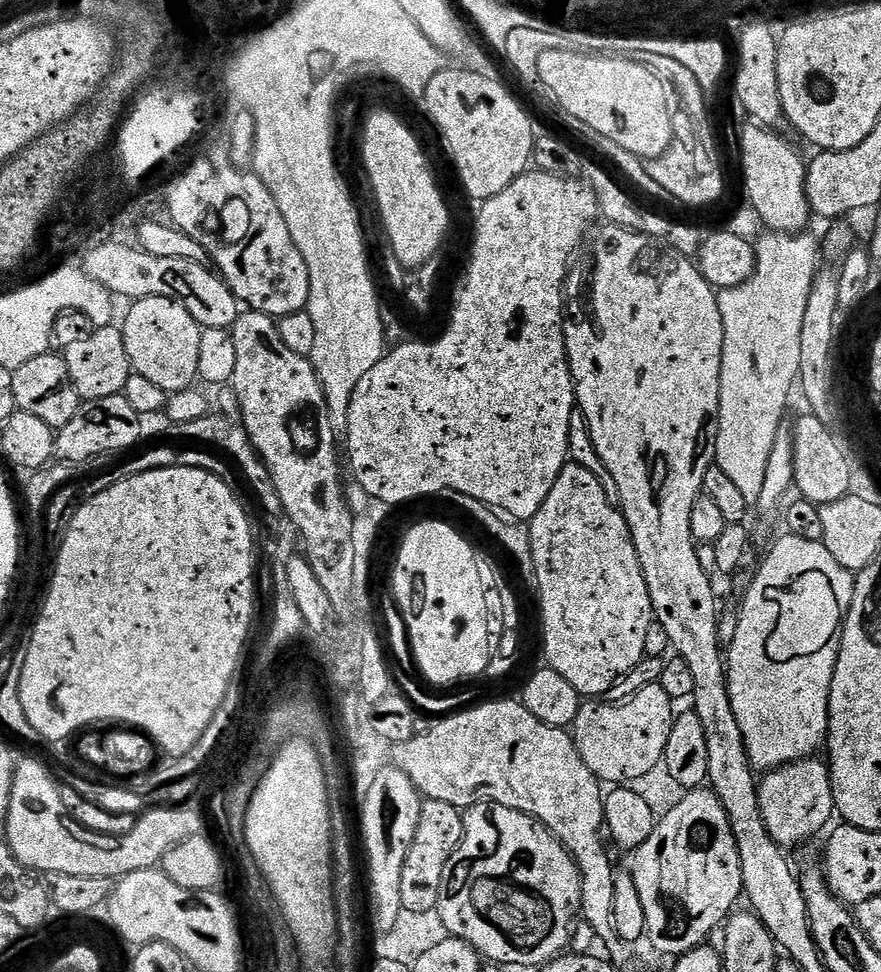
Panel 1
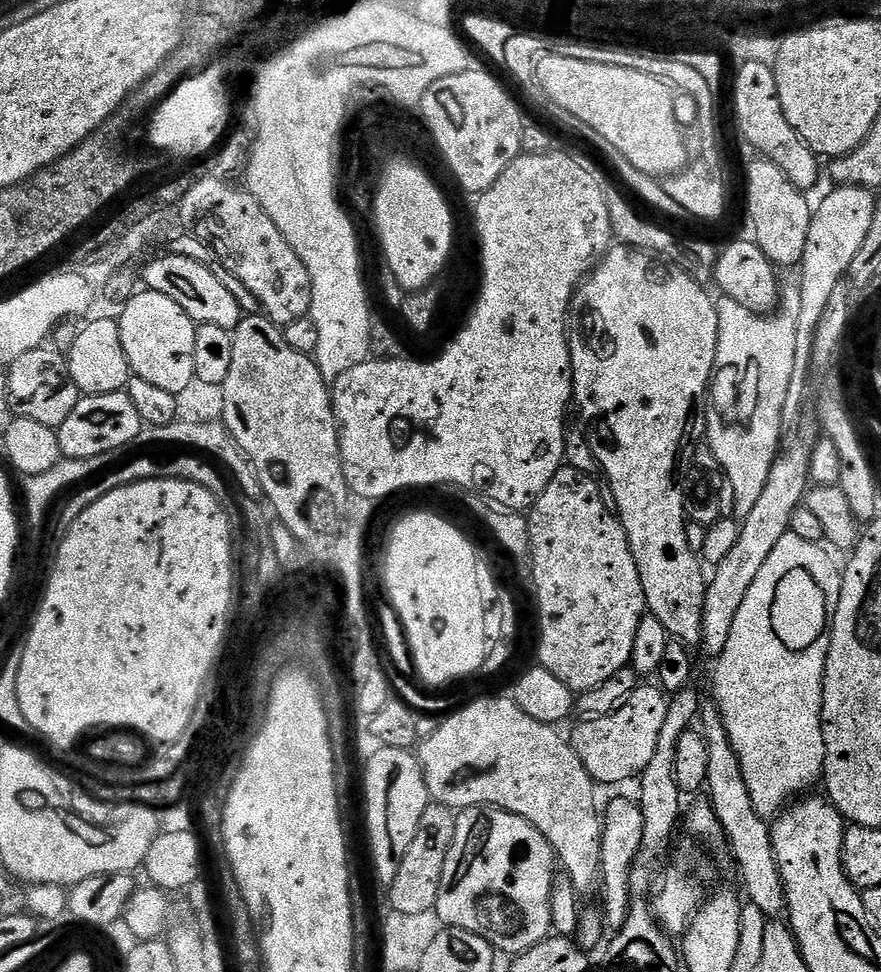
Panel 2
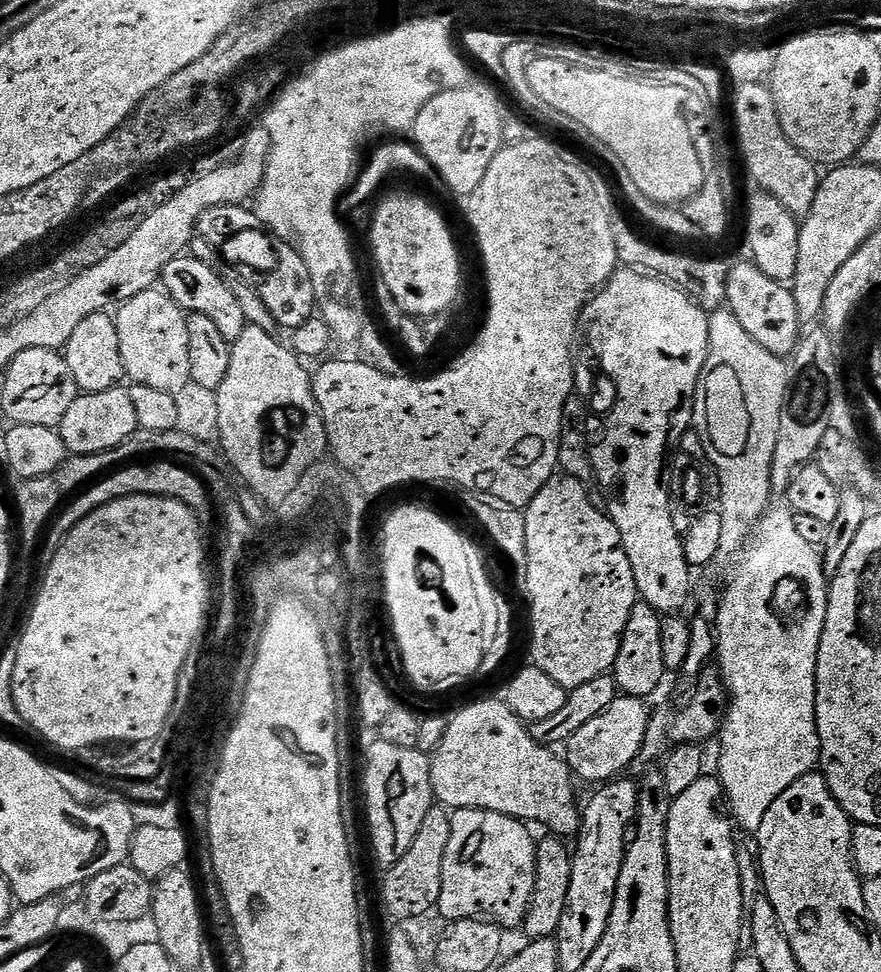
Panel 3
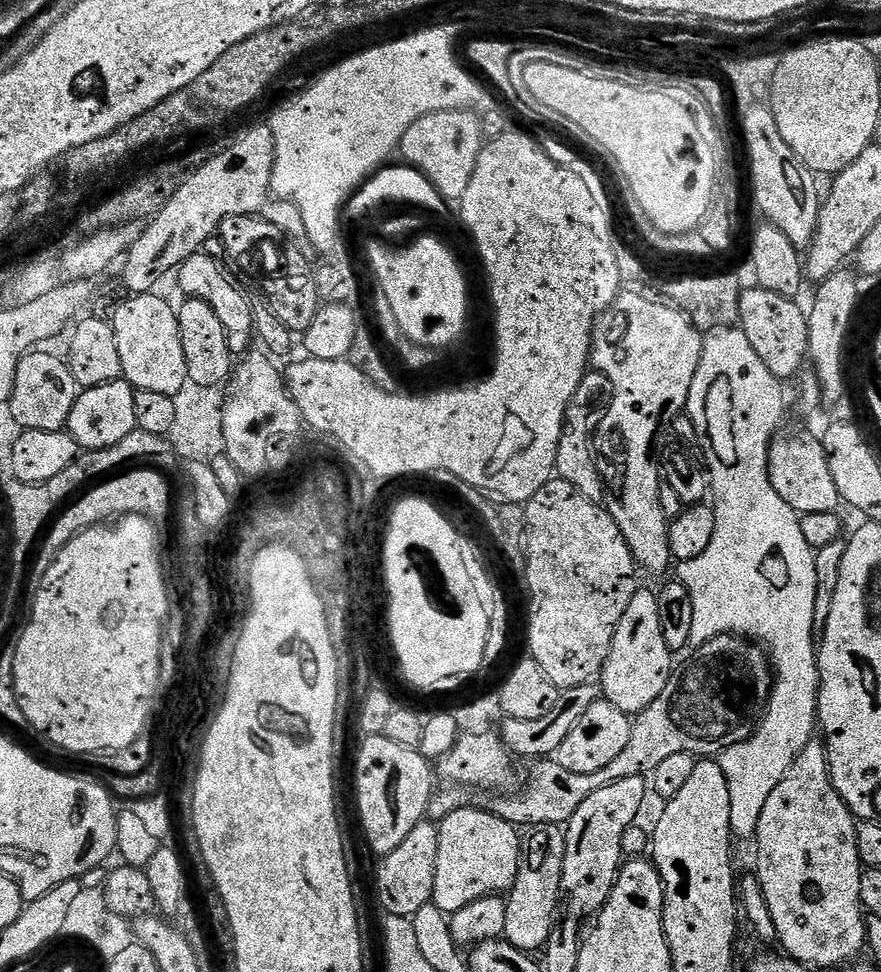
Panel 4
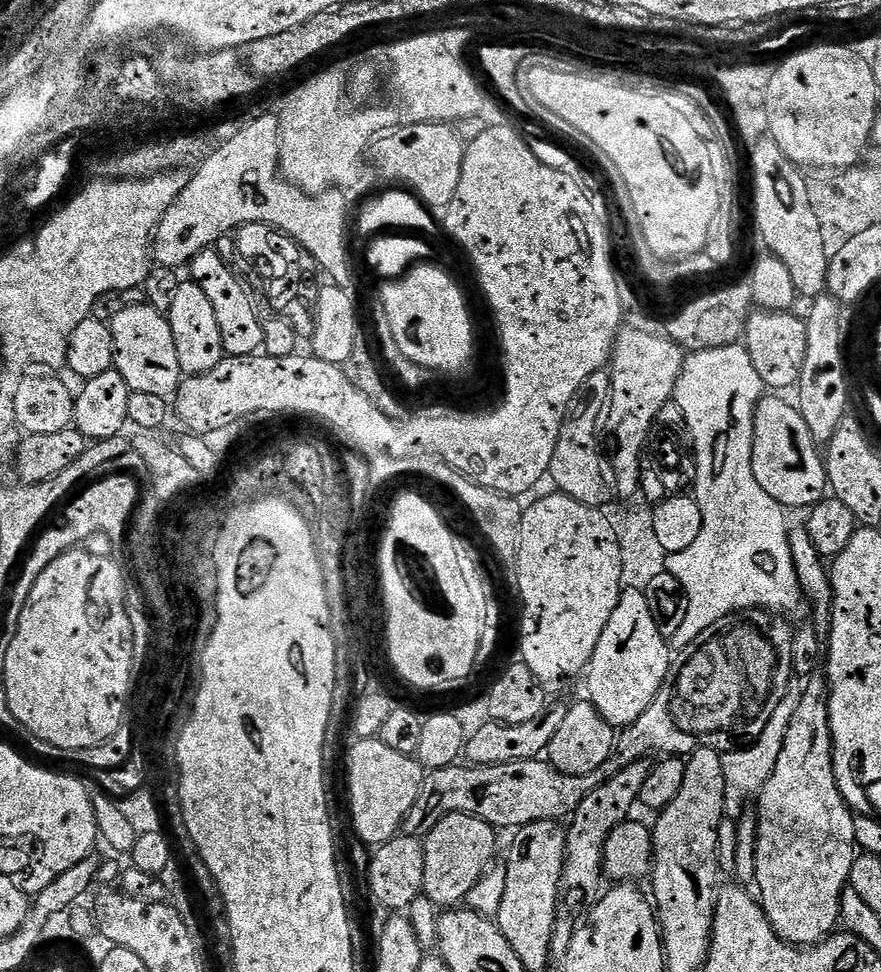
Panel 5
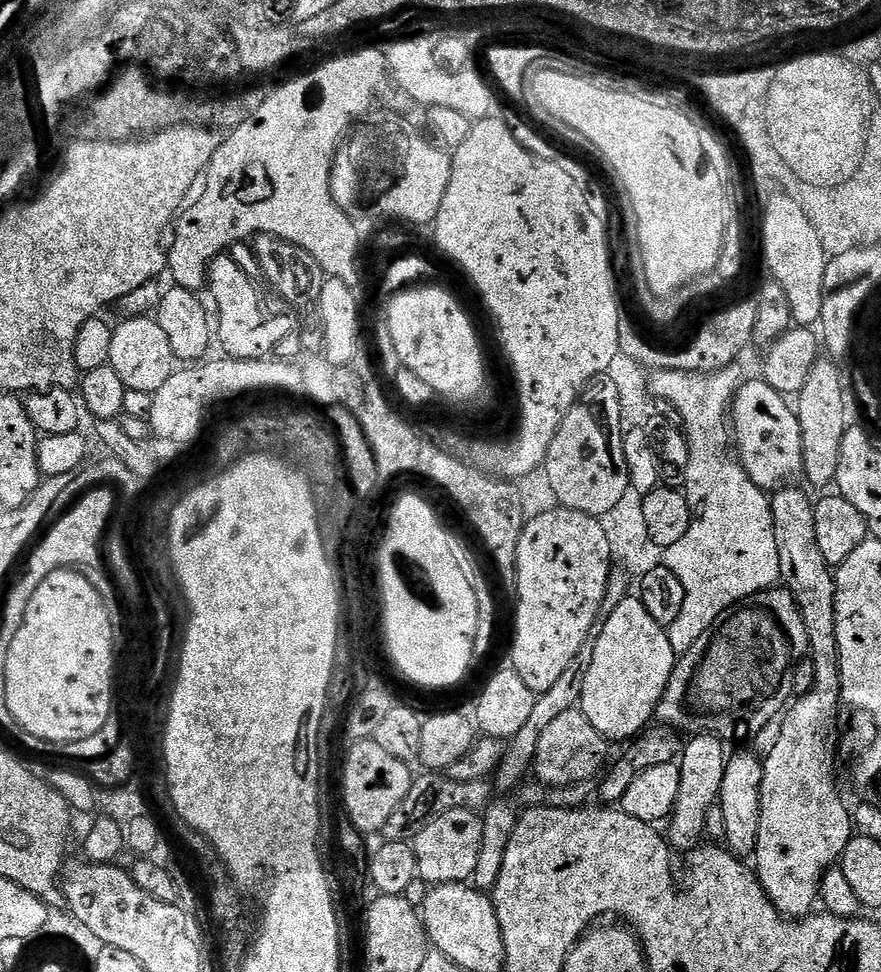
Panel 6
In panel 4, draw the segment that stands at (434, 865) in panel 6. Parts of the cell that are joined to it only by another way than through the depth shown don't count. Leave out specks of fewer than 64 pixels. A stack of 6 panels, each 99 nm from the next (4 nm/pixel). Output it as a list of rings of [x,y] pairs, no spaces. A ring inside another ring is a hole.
[[[483,807],[454,810],[439,821],[438,870],[434,870],[432,903],[453,914],[487,896],[507,893],[518,878],[522,836],[517,825],[506,822]]]

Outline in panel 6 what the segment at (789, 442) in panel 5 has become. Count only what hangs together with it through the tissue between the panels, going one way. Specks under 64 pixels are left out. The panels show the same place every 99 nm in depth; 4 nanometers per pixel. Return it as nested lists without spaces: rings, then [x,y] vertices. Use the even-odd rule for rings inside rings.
[[[756,378],[749,382],[741,383],[731,405],[730,405],[730,420],[734,425],[734,448],[738,453],[738,463],[744,467],[744,472],[748,475],[751,480],[765,490],[775,490],[781,486],[787,485],[789,482],[796,482],[804,476],[804,447],[802,446],[802,434],[800,433],[800,418],[799,415],[794,411],[793,405],[792,408],[787,404],[785,393],[774,390],[769,386],[763,378]]]

